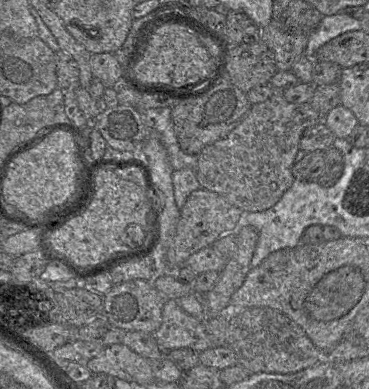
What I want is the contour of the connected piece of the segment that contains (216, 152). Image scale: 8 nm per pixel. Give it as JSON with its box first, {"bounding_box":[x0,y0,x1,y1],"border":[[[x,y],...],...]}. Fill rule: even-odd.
{"bounding_box":[195,92,324,212],"border":[[[275,92],[264,102],[253,104],[248,114],[227,137],[206,146],[198,154],[195,172],[200,188],[223,196],[243,212],[260,212],[273,207],[295,180],[293,165],[304,131],[323,122],[324,117],[310,103],[288,102],[281,92]]]}

